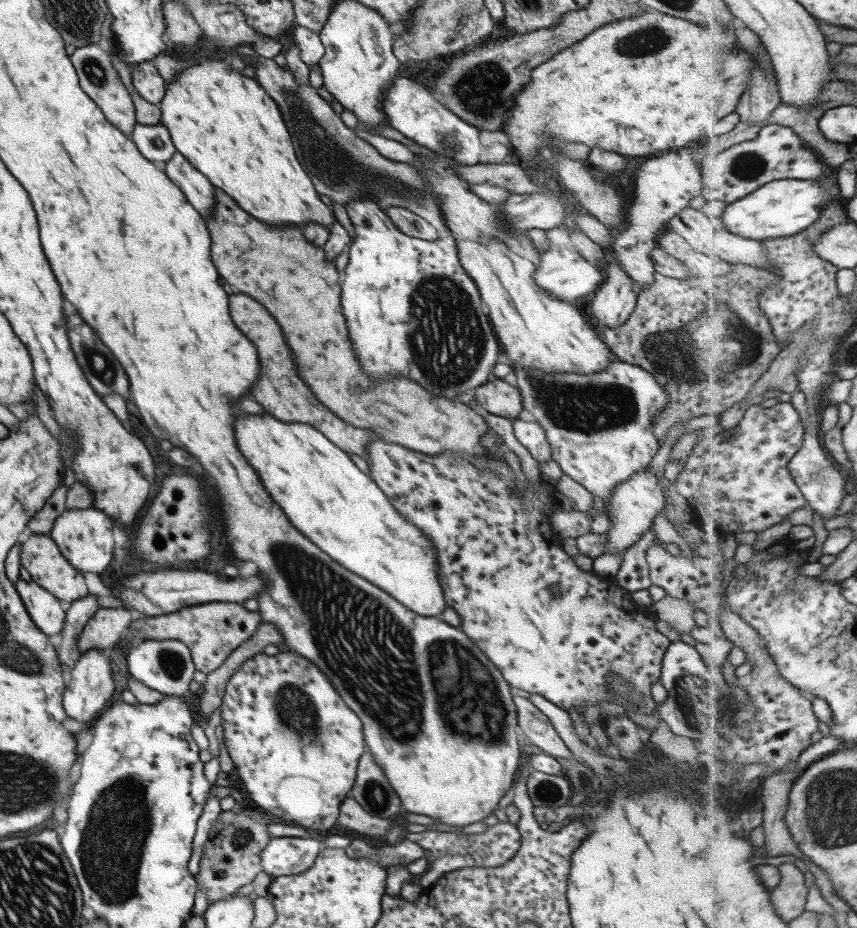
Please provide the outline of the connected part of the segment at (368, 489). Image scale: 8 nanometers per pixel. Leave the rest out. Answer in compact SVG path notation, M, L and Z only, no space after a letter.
M243 414L235 418L235 444L247 464L257 472L265 492L279 504L287 520L309 538L319 550L331 556L345 570L365 578L373 586L391 594L397 602L419 616L439 617L446 607L443 593L439 592L438 568L434 548L420 528L407 522L397 512L379 487L355 467L345 451L323 438L315 427L299 422L279 422L269 414Z

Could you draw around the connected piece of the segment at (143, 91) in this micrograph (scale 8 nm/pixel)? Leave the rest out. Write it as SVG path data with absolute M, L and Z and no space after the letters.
M151 61L131 65L130 77L136 94L149 104L157 105L163 98L166 82L157 74L157 69Z

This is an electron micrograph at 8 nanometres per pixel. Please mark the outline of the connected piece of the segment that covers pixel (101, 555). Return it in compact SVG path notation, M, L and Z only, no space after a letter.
M96 508L64 509L53 521L47 535L58 546L59 552L81 574L95 572L99 574L112 562L113 538L111 527L113 520Z

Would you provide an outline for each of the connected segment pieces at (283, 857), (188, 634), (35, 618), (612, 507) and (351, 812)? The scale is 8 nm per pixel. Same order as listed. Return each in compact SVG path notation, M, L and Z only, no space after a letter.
M273 837L260 854L260 867L271 879L307 870L321 843L317 838Z
M233 602L196 604L151 617L134 614L123 634L123 639L129 640L123 654L125 658L131 647L143 639L175 639L187 646L195 670L209 674L215 671L235 648L245 642L261 622L257 611L246 610L243 605Z
M18 578L13 586L29 618L43 634L49 637L61 631L64 625L64 603L33 581L26 582Z
M652 468L638 469L638 472L632 474L622 484L616 484L609 497L608 509L612 514L611 527L606 532L608 536L608 545L606 552L622 552L629 548L640 536L644 530L652 526L653 517L664 508L665 497L657 485L657 476L652 472Z
M346 796L338 806L336 822L345 826L350 831L355 830L361 835L384 838L392 826L387 818L374 817L367 814L365 810L353 800Z

